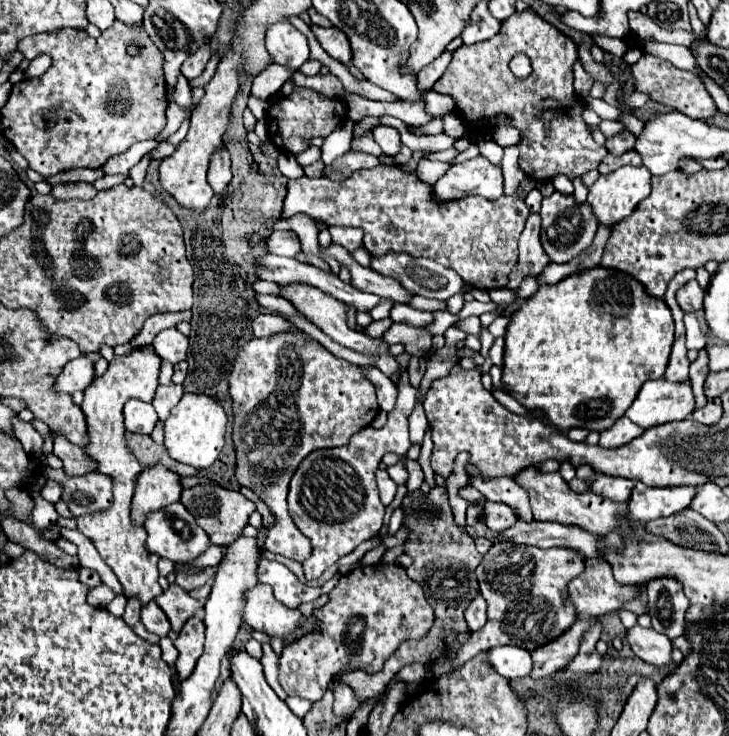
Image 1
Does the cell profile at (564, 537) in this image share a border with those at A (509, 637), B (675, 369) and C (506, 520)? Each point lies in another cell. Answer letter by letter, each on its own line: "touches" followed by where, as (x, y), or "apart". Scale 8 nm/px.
A: touches (541, 547)
B: apart
C: touches (509, 526)

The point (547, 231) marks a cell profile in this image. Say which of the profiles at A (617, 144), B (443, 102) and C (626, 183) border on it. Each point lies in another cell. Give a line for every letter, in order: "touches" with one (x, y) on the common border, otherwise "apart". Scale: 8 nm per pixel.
A: apart
B: apart
C: touches (592, 214)

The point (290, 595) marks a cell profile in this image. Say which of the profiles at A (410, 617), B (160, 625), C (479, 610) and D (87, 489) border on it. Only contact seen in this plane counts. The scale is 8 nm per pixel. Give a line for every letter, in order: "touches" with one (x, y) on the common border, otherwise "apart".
A: touches (336, 585)
B: apart
C: apart
D: apart

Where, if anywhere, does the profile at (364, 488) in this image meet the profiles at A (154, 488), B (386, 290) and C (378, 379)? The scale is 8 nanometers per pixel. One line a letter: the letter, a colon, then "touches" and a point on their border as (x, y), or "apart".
A: apart
B: apart
C: touches (395, 400)

